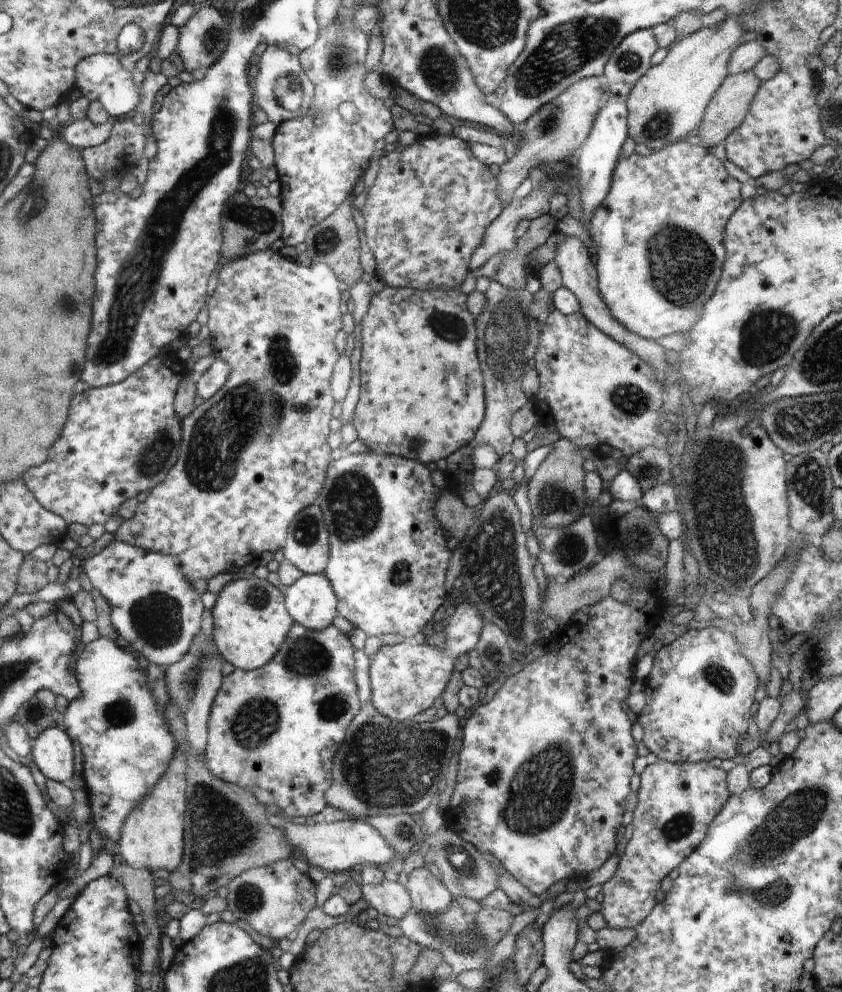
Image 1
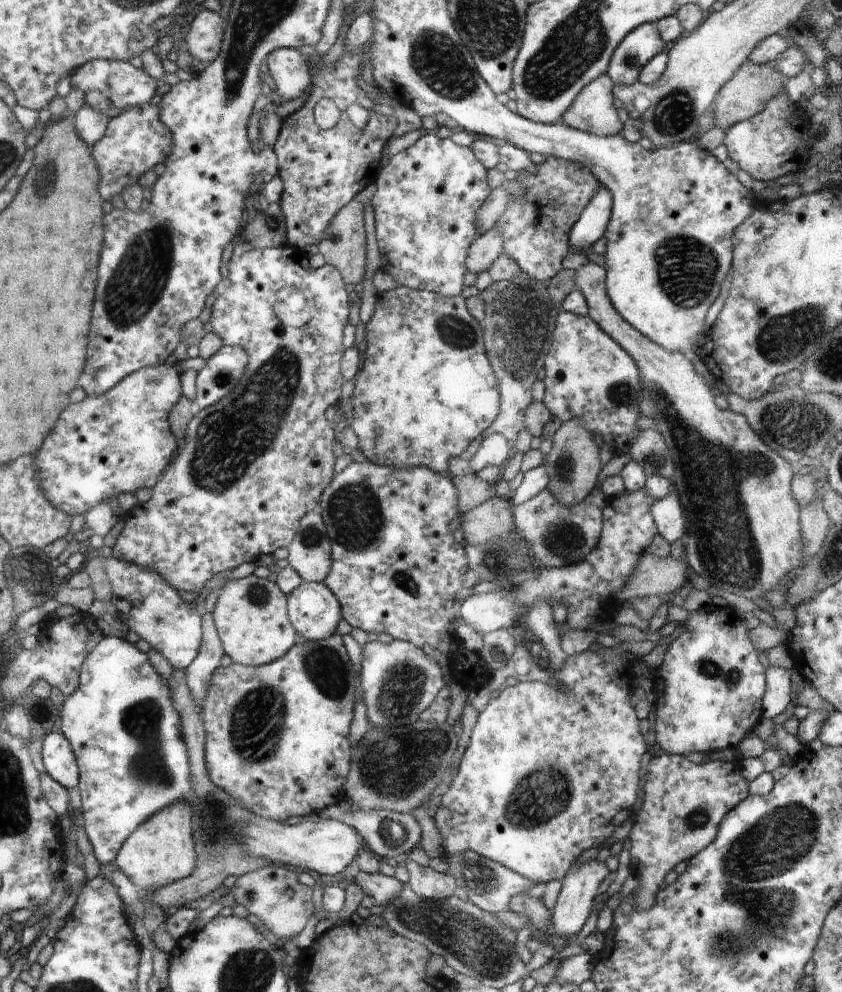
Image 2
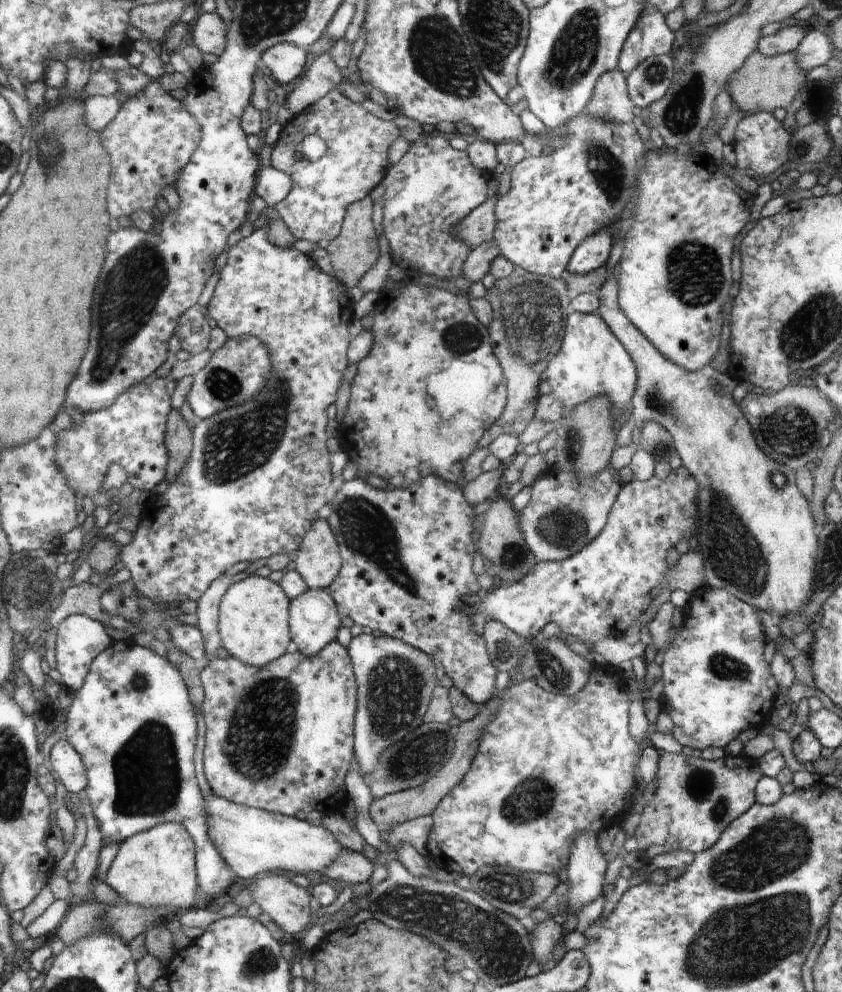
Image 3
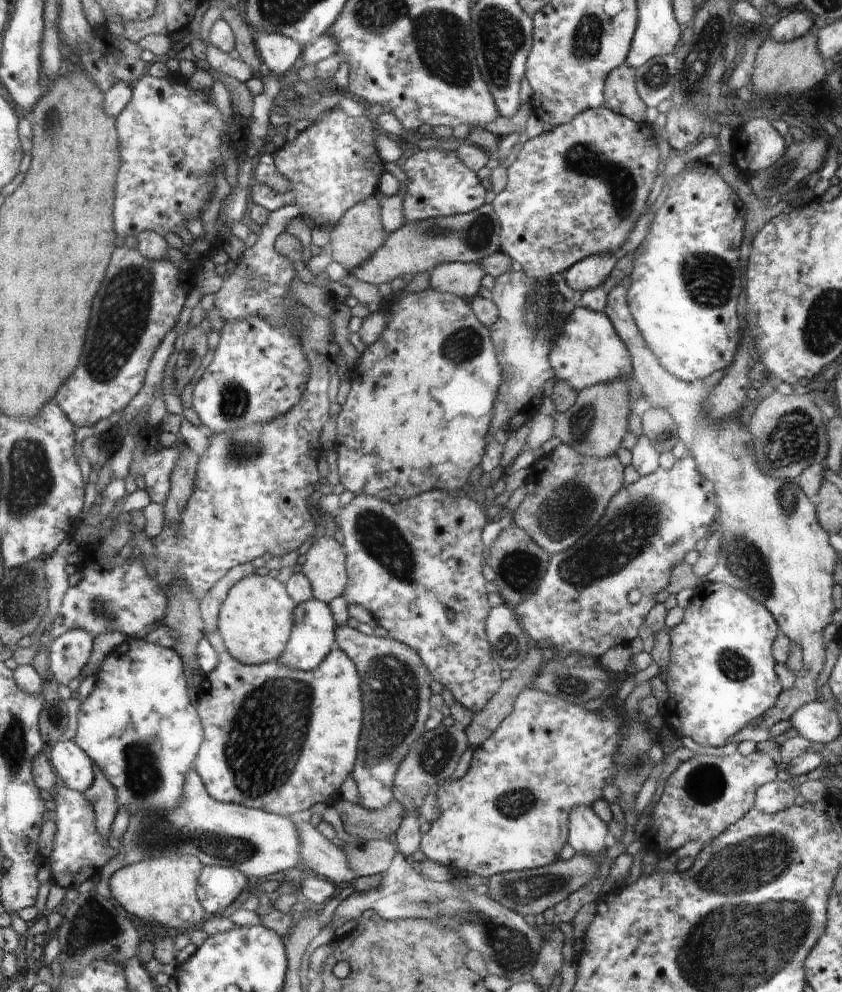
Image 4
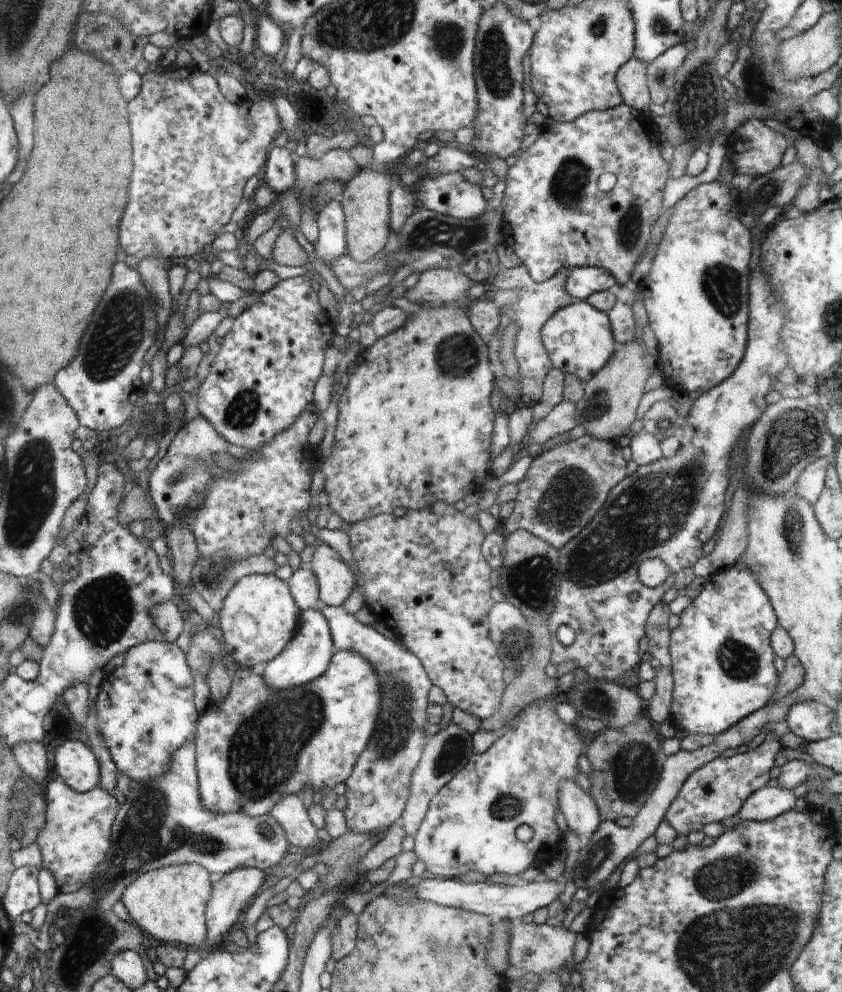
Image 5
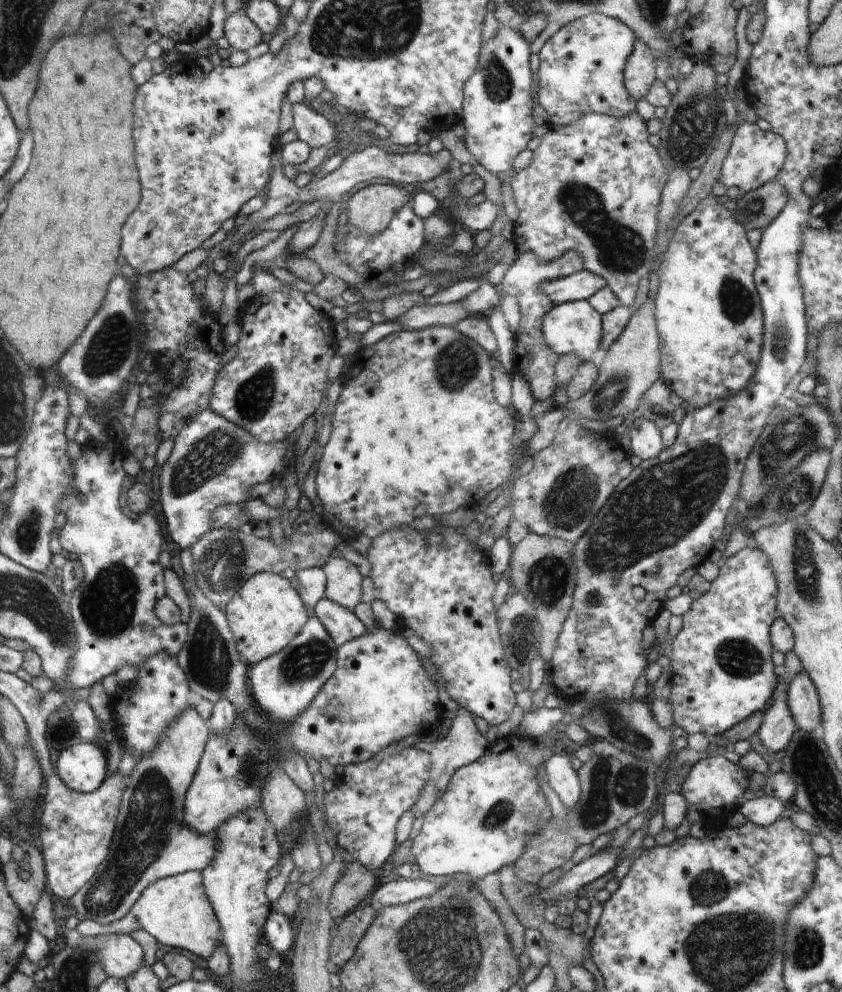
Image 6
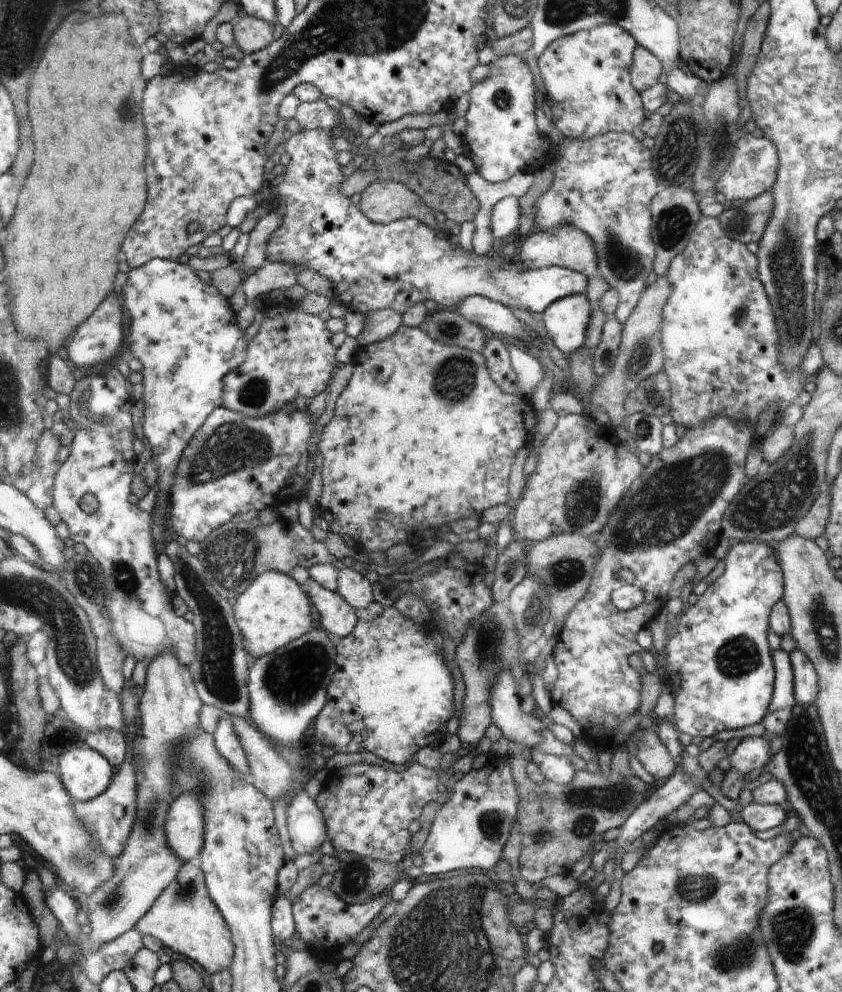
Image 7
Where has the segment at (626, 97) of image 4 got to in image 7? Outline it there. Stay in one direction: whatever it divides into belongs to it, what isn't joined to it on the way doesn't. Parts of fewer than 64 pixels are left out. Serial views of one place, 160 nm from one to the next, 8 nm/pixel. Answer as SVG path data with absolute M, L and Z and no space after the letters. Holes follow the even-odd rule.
M638 47L635 50L635 64L631 69L631 82L640 93L658 82L662 74L663 63L647 48Z

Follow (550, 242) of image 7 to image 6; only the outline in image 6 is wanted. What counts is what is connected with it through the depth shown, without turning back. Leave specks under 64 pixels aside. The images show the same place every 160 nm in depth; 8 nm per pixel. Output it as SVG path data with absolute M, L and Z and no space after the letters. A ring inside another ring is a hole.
M524 251L516 262L507 270L499 285L499 290L504 294L511 294L518 301L521 314L522 331L516 344L514 343L514 364L516 371L520 371L530 383L530 388L535 400L546 400L555 394L557 382L555 379L555 366L559 355L545 342L543 335L543 318L554 304L541 292L543 282L562 278L584 269L583 260L577 252L568 252L557 259L543 261L532 251Z

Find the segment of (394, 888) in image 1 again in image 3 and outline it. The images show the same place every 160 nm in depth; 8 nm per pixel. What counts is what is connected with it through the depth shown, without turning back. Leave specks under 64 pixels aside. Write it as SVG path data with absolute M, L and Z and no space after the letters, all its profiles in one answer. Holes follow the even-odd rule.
M342 849L327 866L325 872L328 878L332 880L344 880L350 884L360 884L370 880L374 864L371 863L362 852L354 852L348 849Z

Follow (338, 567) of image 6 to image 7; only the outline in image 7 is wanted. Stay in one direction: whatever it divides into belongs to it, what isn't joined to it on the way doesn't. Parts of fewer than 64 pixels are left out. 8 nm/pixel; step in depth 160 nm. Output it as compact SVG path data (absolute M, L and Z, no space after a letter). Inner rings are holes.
M348 567L339 570L336 592L341 594L353 608L366 609L371 602L374 602L371 585L366 577Z

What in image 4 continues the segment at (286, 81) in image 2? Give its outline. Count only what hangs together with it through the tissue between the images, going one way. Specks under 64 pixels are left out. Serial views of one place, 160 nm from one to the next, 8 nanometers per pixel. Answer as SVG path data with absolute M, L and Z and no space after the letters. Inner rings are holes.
M264 31L254 40L254 44L258 46L256 50L262 62L278 77L292 67L304 49L298 41L285 34Z

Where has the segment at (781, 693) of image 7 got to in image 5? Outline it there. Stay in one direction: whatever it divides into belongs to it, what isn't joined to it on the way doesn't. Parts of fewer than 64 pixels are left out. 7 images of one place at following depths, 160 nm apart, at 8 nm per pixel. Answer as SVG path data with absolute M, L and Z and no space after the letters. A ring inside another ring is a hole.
M770 733L764 742L756 749L744 754L736 754L732 758L719 757L710 760L708 764L696 768L688 778L678 796L668 806L664 821L668 822L676 834L690 835L692 832L702 831L706 824L724 822L726 818L736 815L741 810L746 799L756 790L766 786L771 779L770 770L775 766L774 759L778 752L782 752L779 736Z

